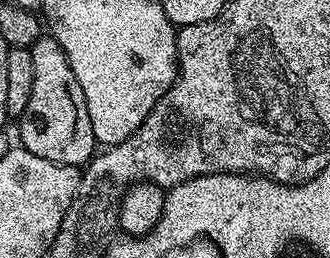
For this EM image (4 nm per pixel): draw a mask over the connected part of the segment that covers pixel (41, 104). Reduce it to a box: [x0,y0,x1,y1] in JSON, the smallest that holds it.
[18,35,98,165]

